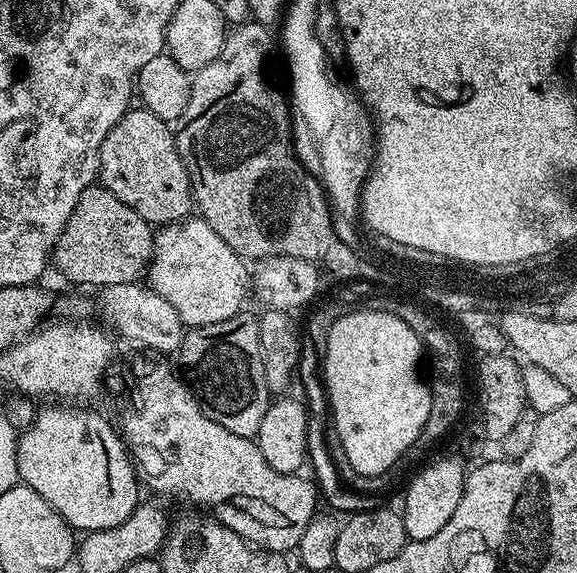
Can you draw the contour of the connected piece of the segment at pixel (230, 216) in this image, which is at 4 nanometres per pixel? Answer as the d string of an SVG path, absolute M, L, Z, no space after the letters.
M242 22L236 27L232 29L226 35L225 45L223 46L223 50L217 57L215 58L215 62L211 62L207 66L203 66L196 72L196 74L192 77L193 85L191 86L191 102L187 102L187 110L182 114L180 118L179 127L176 129L175 135L177 137L177 149L179 150L179 154L183 158L183 166L187 166L187 174L189 175L189 181L191 182L191 186L193 187L193 203L195 205L196 211L199 213L201 219L207 221L211 228L215 230L215 233L219 234L219 237L223 238L224 242L227 242L231 250L235 251L244 258L246 261L253 262L253 260L257 260L256 262L264 262L269 259L270 256L290 256L291 258L299 258L300 260L310 260L312 256L315 256L319 252L324 252L325 247L329 244L329 230L333 227L334 217L331 215L331 205L319 183L318 177L314 175L314 173L308 172L304 166L301 165L299 161L297 161L297 153L293 150L293 137L291 135L291 120L289 124L289 112L291 116L291 104L287 99L286 93L285 96L280 92L279 89L276 88L275 85L269 81L269 76L265 73L265 67L269 64L269 55L273 52L273 40L275 44L275 36L273 36L268 27L263 24L258 24L256 22Z

